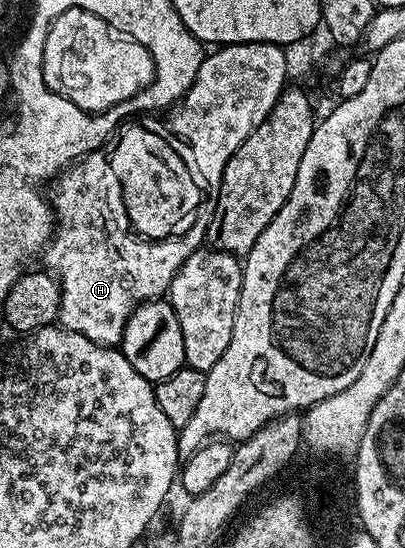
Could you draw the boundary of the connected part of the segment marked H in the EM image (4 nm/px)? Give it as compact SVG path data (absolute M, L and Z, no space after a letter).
M236 42L222 44L211 50L214 51L211 54L209 51L203 57L200 72L196 72L196 80L188 88L186 95L169 111L171 132L176 137L183 138L188 145L194 146L192 166L205 195L192 221L181 231L182 238L171 236L151 240L135 234L134 227L128 220L128 212L124 208L120 180L116 180L116 172L112 172L110 159L101 149L93 150L85 158L79 158L53 179L49 187L50 194L48 190L48 201L50 209L54 212L56 225L52 241L42 251L40 261L43 262L41 265L57 278L62 290L57 321L65 330L80 332L80 336L88 336L88 340L101 346L117 347L134 311L144 302L161 299L169 291L172 280L184 260L188 260L192 252L203 249L206 229L214 215L214 199L220 192L228 160L232 160L236 148L240 148L240 144L244 144L250 133L266 119L268 112L272 112L276 100L288 82L285 52L283 47L277 46L275 42Z

